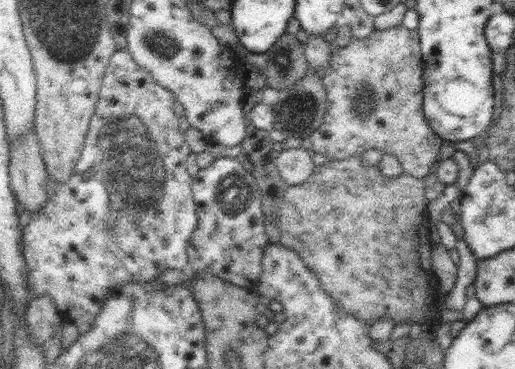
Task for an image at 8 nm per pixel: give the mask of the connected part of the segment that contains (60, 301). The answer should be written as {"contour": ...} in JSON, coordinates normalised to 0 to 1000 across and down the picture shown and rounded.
{"contour":[[[249,133],[227,136],[216,152],[196,217],[183,314],[173,331],[161,404],[142,469],[124,499],[115,499],[93,477],[91,545],[82,564],[60,580],[54,607],[45,615],[45,691],[50,699],[50,715],[54,715],[52,759],[62,797],[99,802],[120,867],[142,873],[153,892],[153,905],[167,905],[183,883],[186,859],[196,848],[200,818],[208,810],[208,797],[214,797],[216,786],[231,786],[247,764],[293,764],[307,756],[318,732],[330,732],[330,726],[365,734],[363,667],[371,634],[383,621],[384,583],[371,507],[377,477],[369,474],[361,458],[361,434],[365,434],[371,401],[361,385],[357,360],[350,355],[350,325],[338,304],[338,282],[340,266],[334,252],[307,228],[299,209],[270,176]]]}

